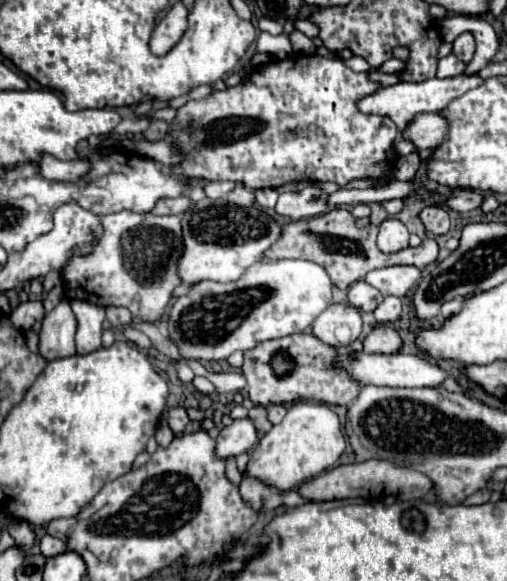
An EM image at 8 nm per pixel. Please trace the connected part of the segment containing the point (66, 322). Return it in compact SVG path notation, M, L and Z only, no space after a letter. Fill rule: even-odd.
M69 302L57 304L43 320L43 328L39 332L39 352L45 360L57 360L65 356L73 356L75 350L75 332L77 320Z

